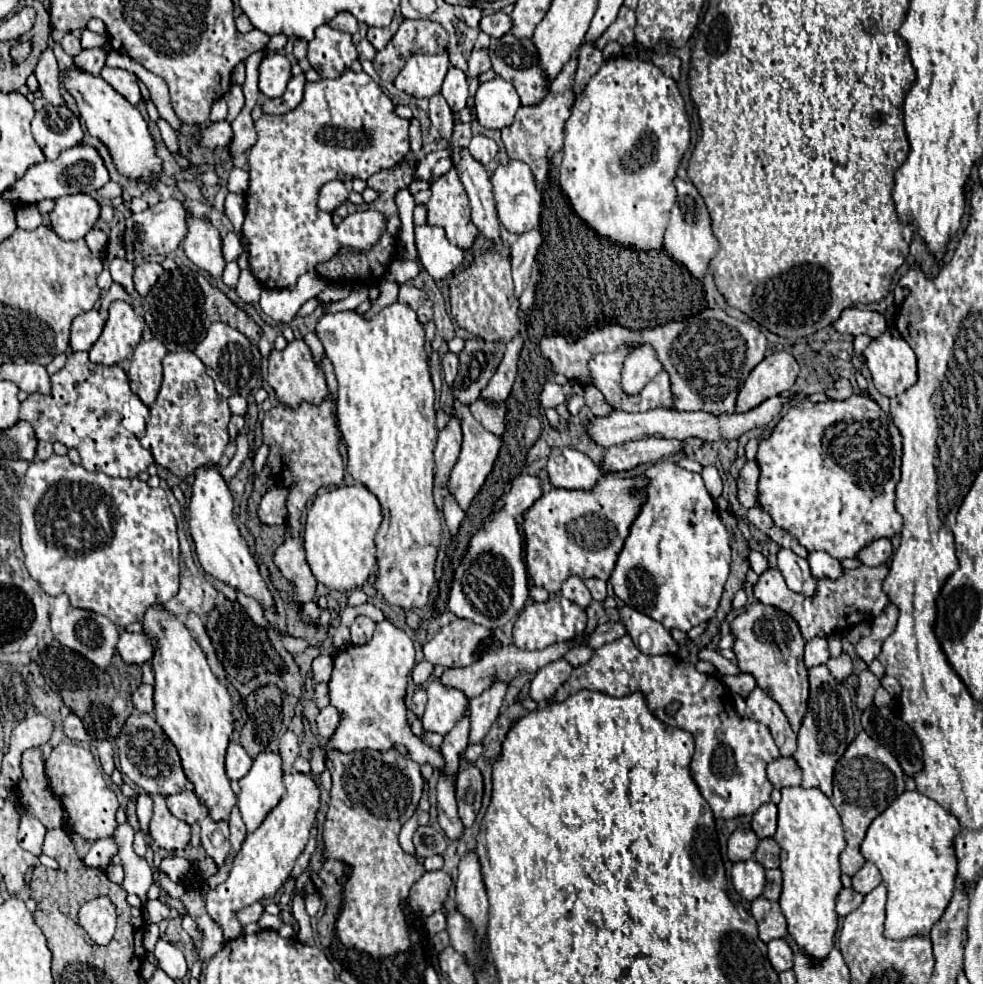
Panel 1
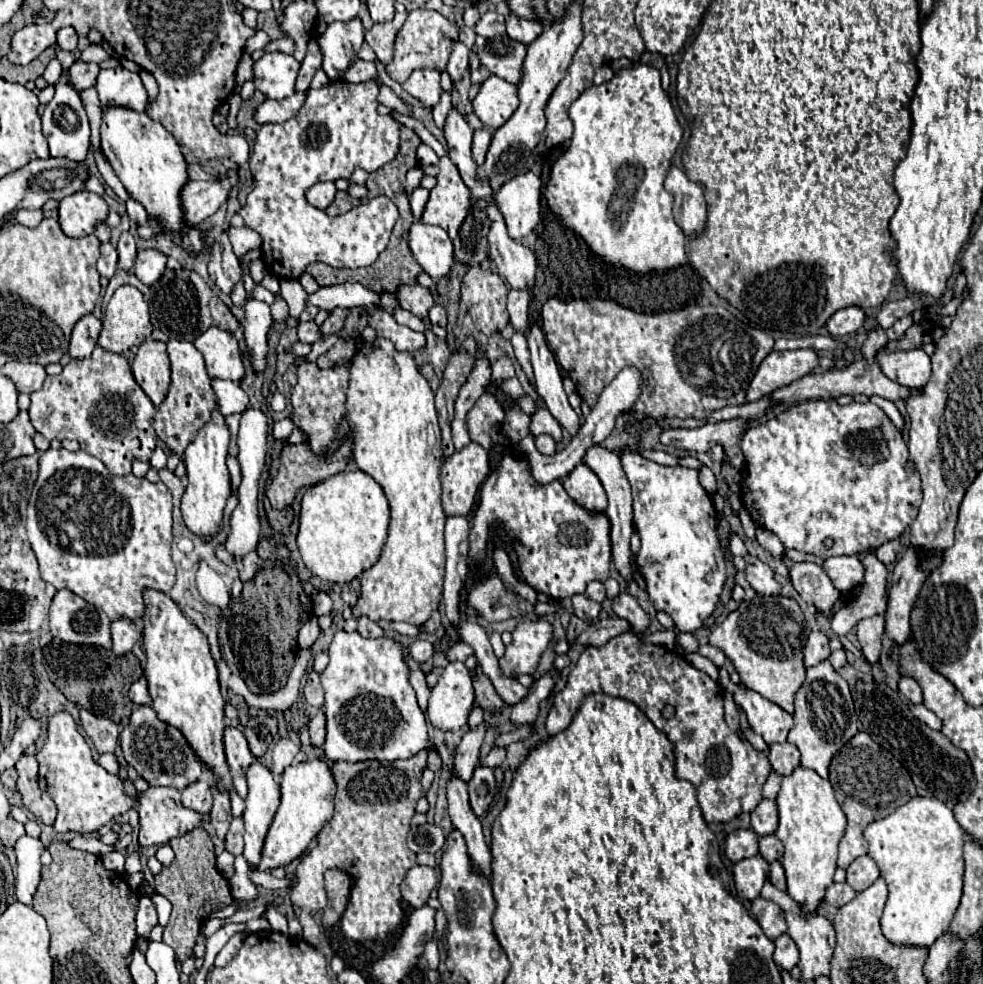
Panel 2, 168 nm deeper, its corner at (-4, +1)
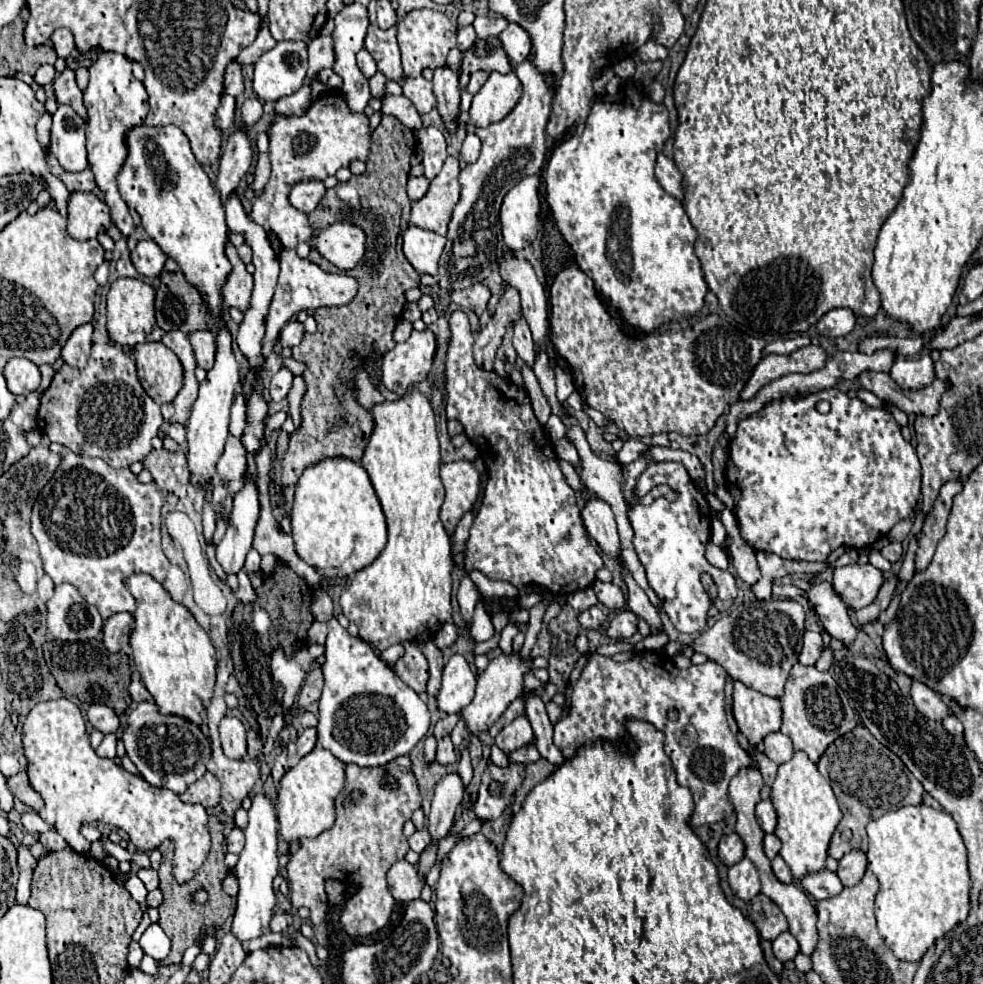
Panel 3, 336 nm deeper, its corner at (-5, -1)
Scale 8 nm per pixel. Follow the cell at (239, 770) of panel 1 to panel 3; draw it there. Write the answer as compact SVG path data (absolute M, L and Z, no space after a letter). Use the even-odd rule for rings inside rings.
M223 718L219 724L221 732L221 746L225 756L229 758L247 758L247 744L245 744L245 726L237 718Z

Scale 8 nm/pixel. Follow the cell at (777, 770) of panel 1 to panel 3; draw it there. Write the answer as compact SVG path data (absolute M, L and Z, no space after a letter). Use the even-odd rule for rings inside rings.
M781 732L769 734L763 742L765 742L765 750L763 750L765 756L767 756L769 760L773 760L777 766L789 762L789 758L791 758L793 752L795 752L791 738L785 736L785 734L781 734Z

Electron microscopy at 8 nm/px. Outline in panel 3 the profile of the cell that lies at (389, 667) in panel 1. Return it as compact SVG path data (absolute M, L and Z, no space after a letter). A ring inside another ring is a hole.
M333 618L327 622L329 634L325 644L325 664L323 676L325 686L319 700L319 724L317 724L317 742L319 746L327 748L335 758L339 758L345 764L357 764L357 766L381 766L391 762L397 756L409 754L413 746L427 734L429 730L429 710L427 704L411 690L401 678L395 674L395 670L381 662L375 648L365 642L359 636L351 636L345 628L339 626L339 622Z

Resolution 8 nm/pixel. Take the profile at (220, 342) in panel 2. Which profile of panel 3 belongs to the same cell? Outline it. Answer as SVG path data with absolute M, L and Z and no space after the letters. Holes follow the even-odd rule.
M201 330L201 332L189 334L189 340L191 340L191 346L195 350L197 364L203 370L211 370L213 368L213 362L215 362L215 352L217 352L215 334L211 334L209 330Z

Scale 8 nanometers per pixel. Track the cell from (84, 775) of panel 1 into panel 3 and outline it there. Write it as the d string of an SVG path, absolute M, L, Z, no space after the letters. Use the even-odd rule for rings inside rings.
M59 698L59 700L49 700L49 702L37 704L37 706L29 712L27 722L25 722L25 726L23 726L23 748L25 748L27 774L29 774L31 788L33 788L35 792L39 792L41 798L45 800L45 810L41 810L41 818L43 818L47 824L51 824L51 826L57 830L57 834L61 834L69 844L73 844L73 840L69 840L69 836L73 836L75 830L79 830L79 826L85 824L85 822L105 822L105 824L111 824L111 826L117 826L117 828L125 830L125 832L129 834L131 842L135 844L135 848L141 850L141 852L145 852L145 854L149 854L151 850L159 848L159 844L161 844L163 840L173 840L173 842L175 842L175 862L177 862L177 864L183 864L183 866L175 866L175 878L177 878L179 884L181 884L181 882L187 882L189 878L193 878L193 874L195 874L195 870L199 868L199 864L207 858L207 854L209 854L209 832L207 832L207 812L205 812L205 808L203 808L201 804L185 804L185 802L181 802L175 792L171 792L171 790L167 790L167 788L155 788L155 786L151 786L151 784L145 782L141 776L133 776L133 774L125 772L121 766L115 764L115 760L99 758L99 756L95 754L95 750L91 748L91 744L89 744L89 738L87 738L87 732L85 732L83 716L81 716L79 708L77 708L71 700Z

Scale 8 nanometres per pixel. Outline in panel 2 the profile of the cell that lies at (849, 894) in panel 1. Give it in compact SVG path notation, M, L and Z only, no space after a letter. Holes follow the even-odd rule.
M830 884L824 892L824 902L840 908L844 904L848 904L848 900L852 900L852 896L856 896L856 892L852 888L848 888L848 884Z

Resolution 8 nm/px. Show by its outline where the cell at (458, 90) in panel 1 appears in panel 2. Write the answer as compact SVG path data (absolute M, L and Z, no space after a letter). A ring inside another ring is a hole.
M456 42L454 50L452 50L452 56L450 56L450 62L448 62L448 74L454 82L458 82L464 72L468 72L468 48L464 42Z

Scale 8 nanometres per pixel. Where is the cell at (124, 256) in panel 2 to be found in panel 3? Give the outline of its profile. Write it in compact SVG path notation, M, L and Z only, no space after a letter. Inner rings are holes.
M101 52L97 62L89 68L89 86L83 92L85 106L89 110L89 124L87 124L87 150L89 150L89 166L95 174L97 186L105 192L105 202L111 208L111 218L115 226L121 230L125 238L129 238L135 230L129 208L117 190L117 172L121 170L127 148L125 148L125 134L137 124L145 122L149 112L149 100L145 86L135 80L131 74L131 60L117 52Z

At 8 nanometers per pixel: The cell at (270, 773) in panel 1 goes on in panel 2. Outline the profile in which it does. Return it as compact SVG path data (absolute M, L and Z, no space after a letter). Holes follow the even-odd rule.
M254 762L248 768L246 780L248 796L244 812L244 858L250 866L258 866L264 838L280 804L280 786L262 762Z

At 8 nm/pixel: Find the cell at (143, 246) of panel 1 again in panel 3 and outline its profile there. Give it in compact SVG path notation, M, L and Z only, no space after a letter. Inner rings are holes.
M237 130L229 136L225 152L219 160L219 174L215 180L215 190L225 200L225 194L231 194L239 182L247 176L251 166L251 146L245 130Z

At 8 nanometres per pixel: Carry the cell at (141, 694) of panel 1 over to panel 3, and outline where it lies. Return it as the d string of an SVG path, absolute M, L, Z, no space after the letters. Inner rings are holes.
M135 672L133 676L131 676L131 686L129 686L129 694L131 694L131 698L133 698L133 702L151 702L153 698L151 698L151 694L147 692L147 688L145 688L145 684L143 684L143 680L141 680L141 676Z

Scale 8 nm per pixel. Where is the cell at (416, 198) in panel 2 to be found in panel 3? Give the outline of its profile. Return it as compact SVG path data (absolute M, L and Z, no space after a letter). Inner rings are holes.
M409 176L409 184L407 184L407 196L409 196L413 202L421 200L421 198L427 194L427 190L429 190L429 180L427 180L425 176L419 176L419 178Z

